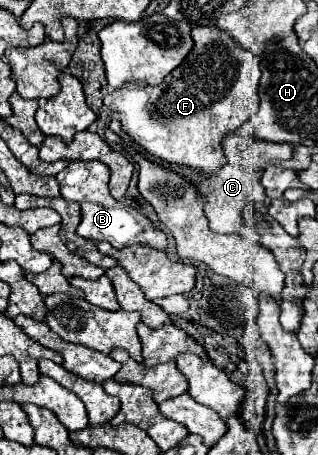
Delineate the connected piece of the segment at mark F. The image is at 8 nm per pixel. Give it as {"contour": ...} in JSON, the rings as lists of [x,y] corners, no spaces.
{"contour":[[[196,26],[192,30],[194,50],[192,54],[176,68],[160,86],[146,84],[124,84],[122,88],[110,92],[104,98],[104,104],[120,114],[122,130],[140,144],[148,154],[166,164],[188,166],[204,176],[214,176],[220,166],[224,166],[222,138],[236,132],[250,116],[258,112],[258,80],[260,80],[260,60],[240,48],[226,32],[220,32],[216,26]]]}

